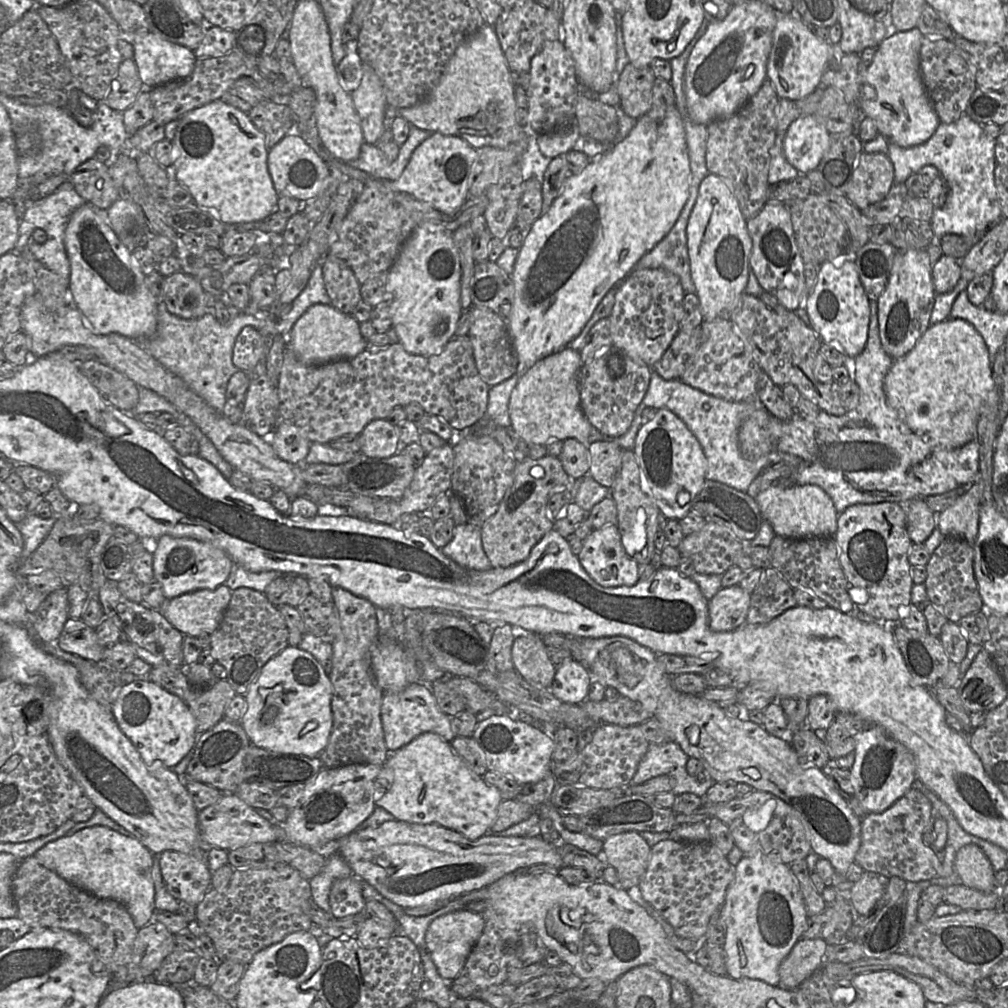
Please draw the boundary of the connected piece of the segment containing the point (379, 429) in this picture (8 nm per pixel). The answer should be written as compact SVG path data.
M386 419L370 421L360 433L360 452L372 458L388 458L398 451L397 425Z

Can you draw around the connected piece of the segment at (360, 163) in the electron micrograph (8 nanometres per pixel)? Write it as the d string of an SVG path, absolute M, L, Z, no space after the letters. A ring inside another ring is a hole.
M410 125L408 138L400 146L399 154L394 161L388 161L377 144L364 142L361 145L360 154L357 159L347 162L339 160L339 162L360 169L373 178L395 181L403 173L413 151L432 133L434 132Z

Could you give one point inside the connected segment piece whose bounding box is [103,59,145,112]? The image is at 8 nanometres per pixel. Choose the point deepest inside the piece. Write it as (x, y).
(127, 86)

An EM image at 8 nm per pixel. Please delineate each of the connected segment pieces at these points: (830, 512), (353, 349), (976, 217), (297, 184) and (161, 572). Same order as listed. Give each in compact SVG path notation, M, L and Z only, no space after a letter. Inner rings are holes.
M813 484L789 487L770 486L754 497L763 520L768 521L775 535L802 539L808 537L834 537L837 529L837 511L832 499L819 486Z
M314 304L296 321L287 337L287 345L305 364L319 365L354 358L366 349L360 323L330 304Z
M964 112L953 123L940 122L931 138L922 144L901 147L893 142L889 142L883 135L878 134L873 140L865 142L863 148L867 153L884 153L888 155L894 166L893 183L905 182L910 175L917 173L925 165L934 165L940 171L948 185L948 196L942 207L934 208L930 221L934 237L939 241L947 233L958 234L964 237L984 235L1004 218L1002 217L1001 205L995 186L995 145L996 139L986 134L983 126L972 120Z
M299 131L289 132L269 149L267 165L277 194L300 201L317 196L329 174L328 163L307 143Z
M163 535L154 540L152 569L154 581L161 586L166 599L196 590L214 590L224 584L233 567L232 559L221 549L192 538Z

